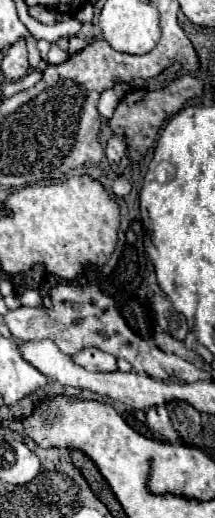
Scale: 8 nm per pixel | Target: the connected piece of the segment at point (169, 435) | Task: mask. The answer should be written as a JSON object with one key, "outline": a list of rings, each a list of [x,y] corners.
{"outline":[[[165,406],[150,408],[145,414],[145,424],[155,436],[159,432],[160,437],[170,443],[175,443],[179,440],[180,437],[172,425]]]}

